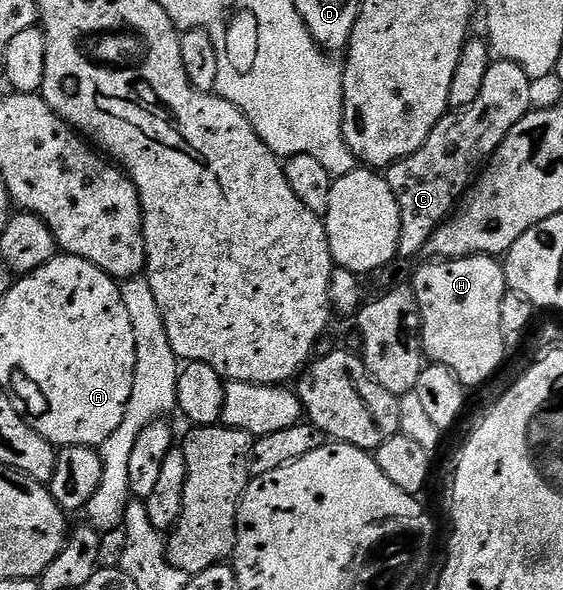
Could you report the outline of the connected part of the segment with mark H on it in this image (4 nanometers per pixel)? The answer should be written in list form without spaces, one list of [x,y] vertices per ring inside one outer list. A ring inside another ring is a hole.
[[[493,255],[457,257],[453,261],[433,259],[430,265],[421,265],[411,280],[411,288],[421,308],[421,345],[425,356],[434,365],[442,365],[457,376],[462,385],[481,385],[505,361],[507,350],[499,314],[506,291],[505,271],[502,262]]]

